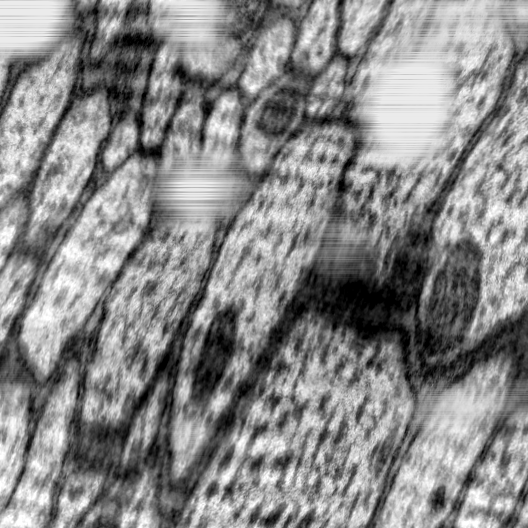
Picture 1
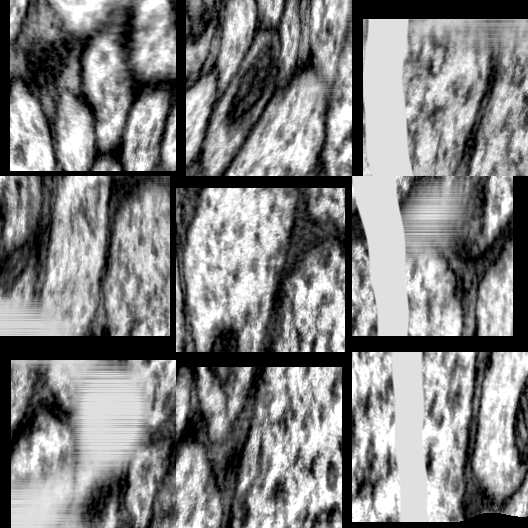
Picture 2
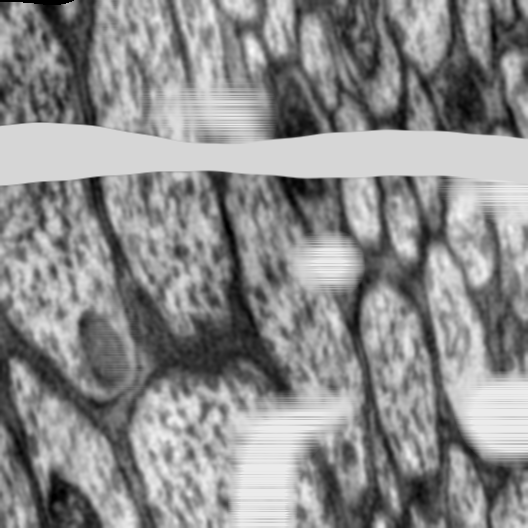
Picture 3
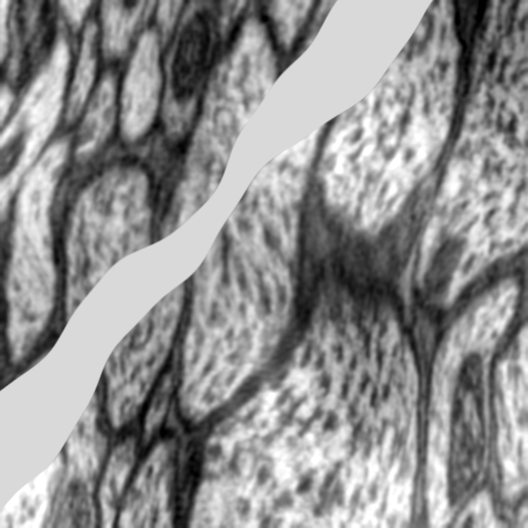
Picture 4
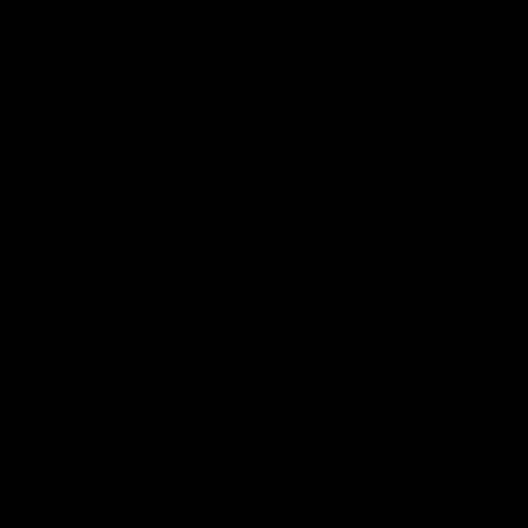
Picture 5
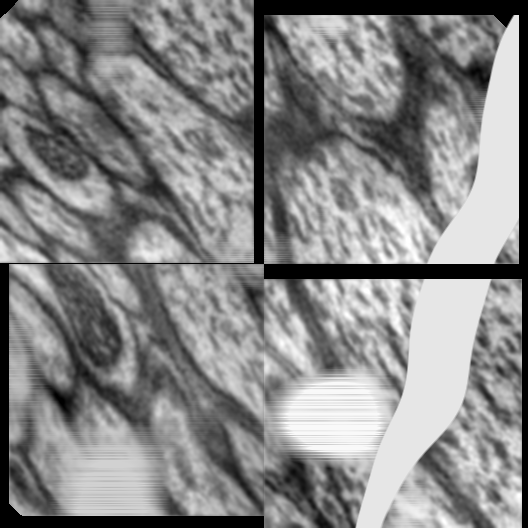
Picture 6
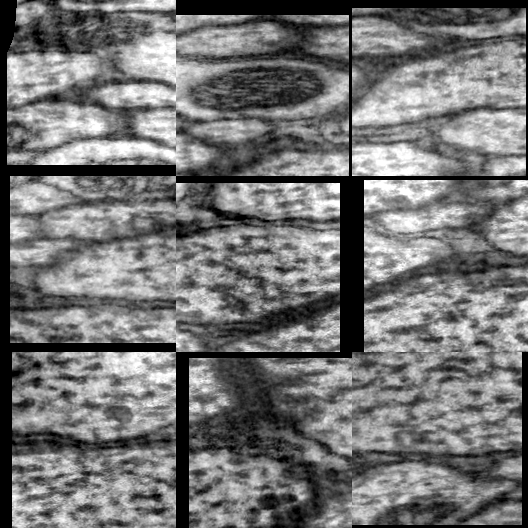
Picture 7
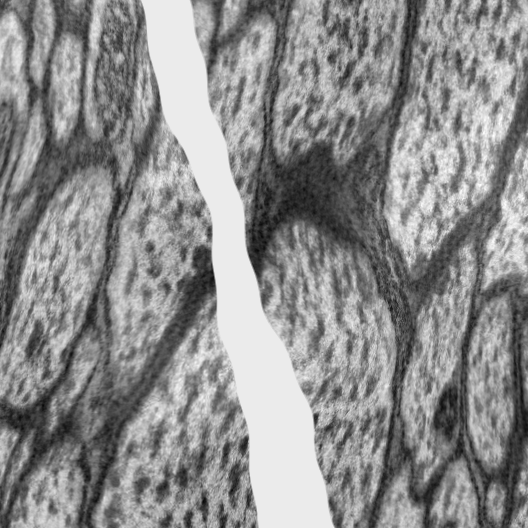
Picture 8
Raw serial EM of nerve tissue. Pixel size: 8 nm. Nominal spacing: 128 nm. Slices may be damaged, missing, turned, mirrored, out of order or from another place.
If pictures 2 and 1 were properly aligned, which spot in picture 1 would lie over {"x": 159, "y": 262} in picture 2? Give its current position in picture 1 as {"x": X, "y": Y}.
{"x": 186, "y": 257}

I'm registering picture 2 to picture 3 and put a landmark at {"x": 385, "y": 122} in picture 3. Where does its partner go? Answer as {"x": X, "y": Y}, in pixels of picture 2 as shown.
{"x": 158, "y": 70}

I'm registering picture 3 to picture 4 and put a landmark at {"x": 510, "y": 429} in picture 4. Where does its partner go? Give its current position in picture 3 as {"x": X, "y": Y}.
{"x": 27, "y": 502}

